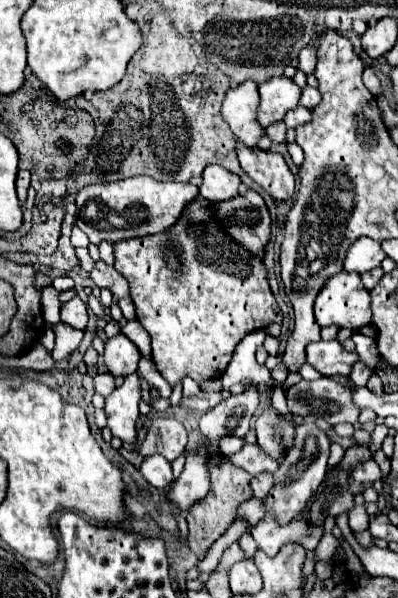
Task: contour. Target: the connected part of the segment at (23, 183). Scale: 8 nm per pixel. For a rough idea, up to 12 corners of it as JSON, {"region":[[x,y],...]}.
{"region":[[29,172],[17,174],[17,196],[27,198]]}

